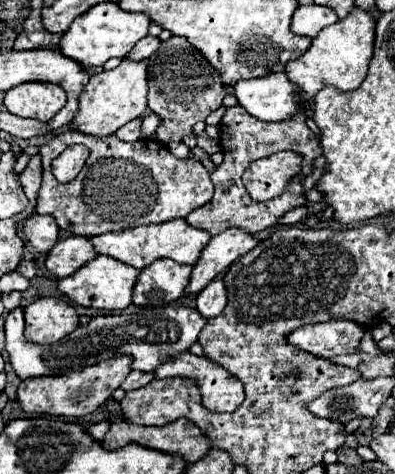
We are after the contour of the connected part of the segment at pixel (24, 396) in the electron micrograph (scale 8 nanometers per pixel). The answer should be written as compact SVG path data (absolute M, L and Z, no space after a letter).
M112 358L106 362L98 362L88 366L86 370L68 372L58 378L28 378L18 386L18 402L24 412L32 414L50 414L50 416L68 416L82 418L96 412L112 392L124 382L130 372L130 358Z

